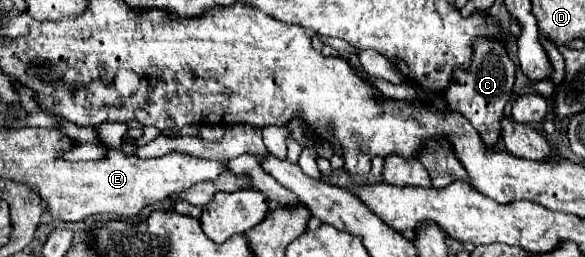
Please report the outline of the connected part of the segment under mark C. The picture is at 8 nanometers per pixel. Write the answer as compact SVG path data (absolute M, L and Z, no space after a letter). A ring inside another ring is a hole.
M480 38L474 44L470 68L468 70L454 68L450 86L444 94L448 106L452 110L458 110L462 116L466 116L490 148L494 148L498 144L498 136L500 136L498 122L504 114L506 102L512 98L514 80L516 80L516 64L512 62L512 58L508 54L506 44L500 40L492 40L492 38Z

